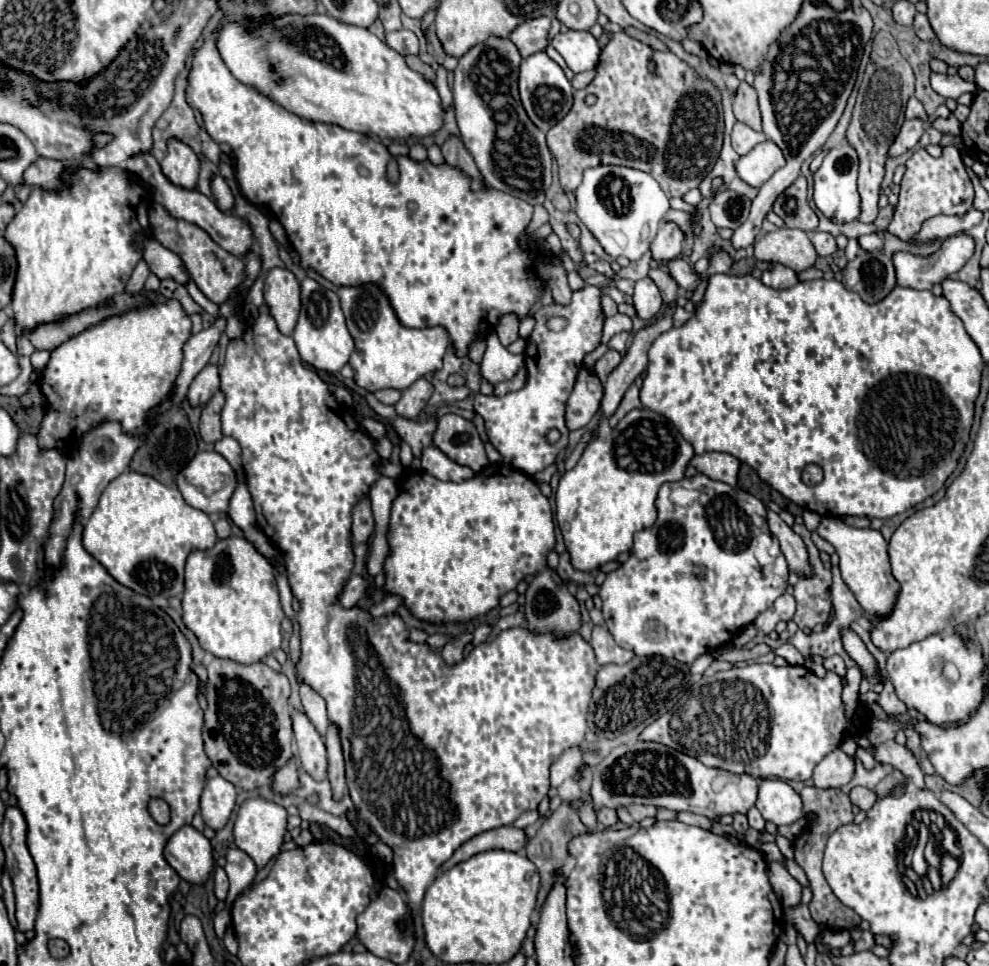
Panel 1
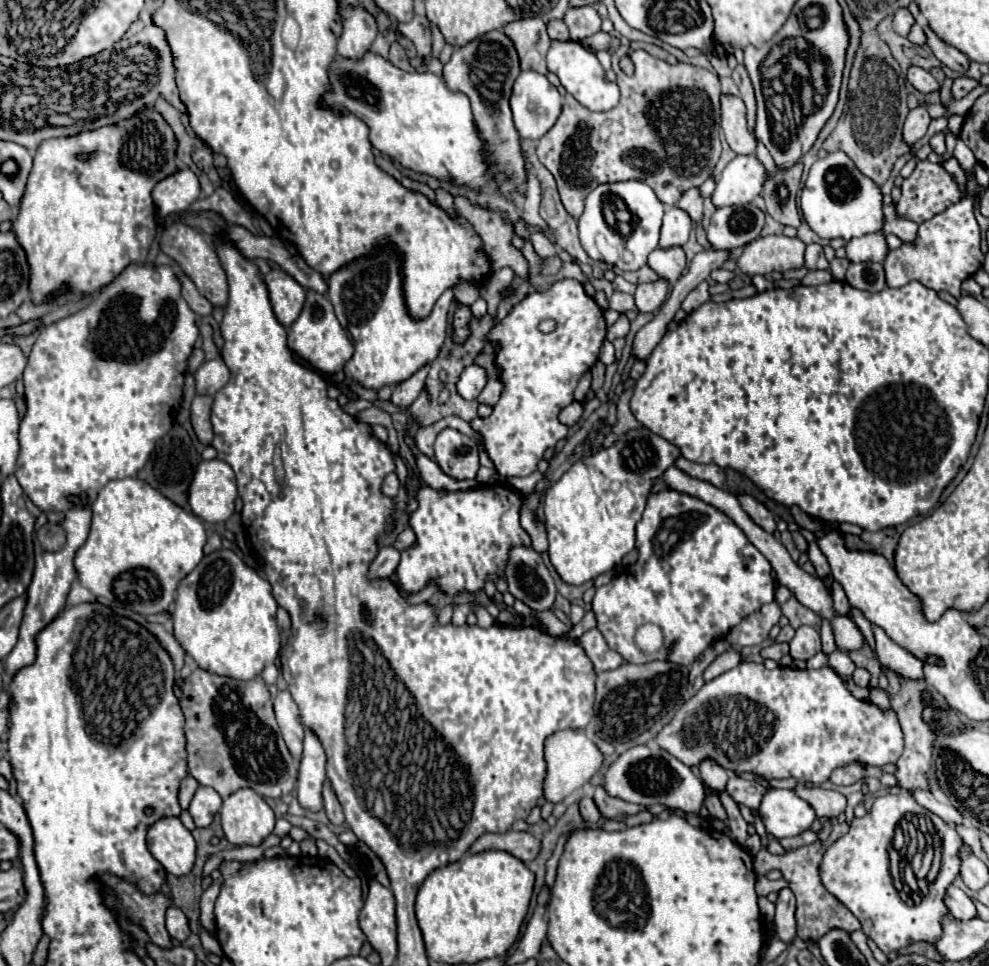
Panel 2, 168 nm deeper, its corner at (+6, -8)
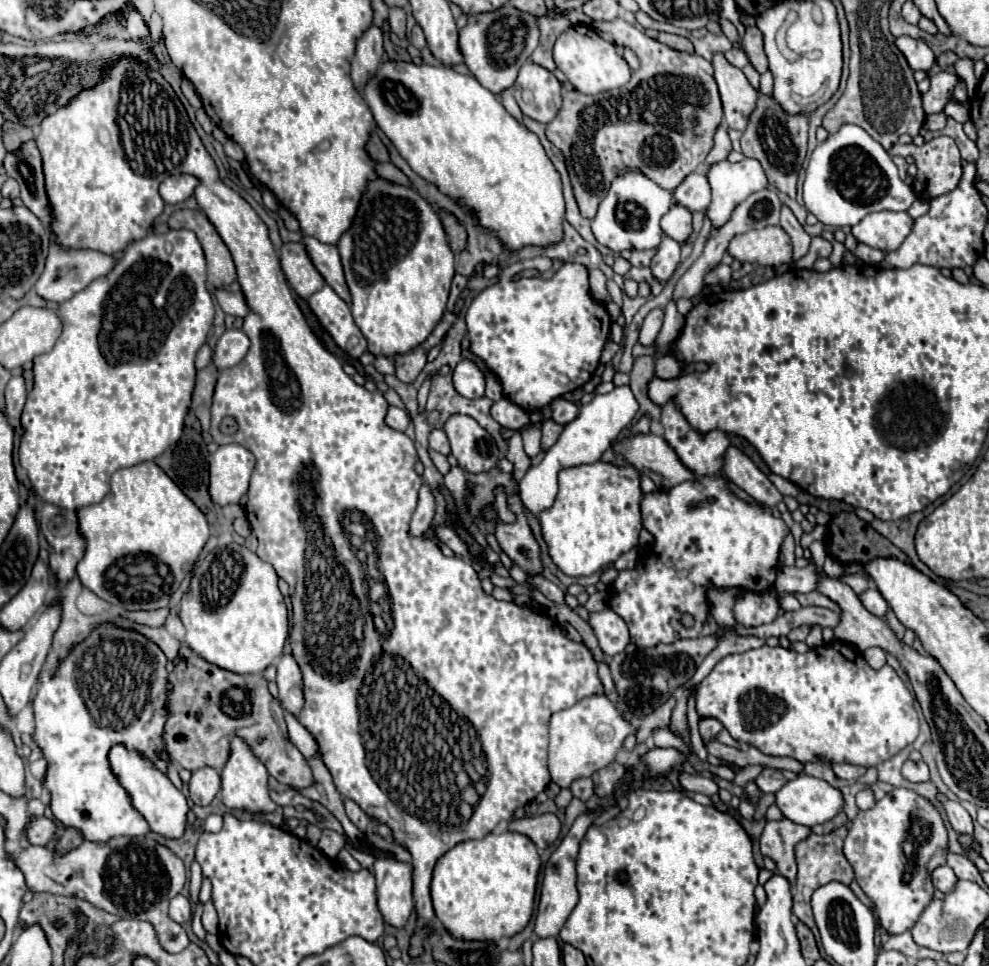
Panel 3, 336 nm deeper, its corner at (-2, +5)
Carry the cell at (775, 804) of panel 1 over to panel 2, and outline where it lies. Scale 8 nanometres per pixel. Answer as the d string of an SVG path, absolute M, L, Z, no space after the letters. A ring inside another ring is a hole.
M769 789L759 807L759 815L767 831L777 839L795 837L811 829L817 819L813 807L791 789Z

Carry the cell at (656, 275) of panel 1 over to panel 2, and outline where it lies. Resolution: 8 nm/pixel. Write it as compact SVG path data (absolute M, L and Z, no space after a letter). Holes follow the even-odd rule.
M645 265L645 267L637 269L637 271L627 271L623 277L627 281L633 281L633 283L645 283L645 281L655 281L659 275L649 265Z

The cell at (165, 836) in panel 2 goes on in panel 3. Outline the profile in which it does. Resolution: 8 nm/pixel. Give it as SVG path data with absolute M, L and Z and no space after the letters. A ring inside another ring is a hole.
M113 746L113 750L109 752L109 762L111 762L113 772L119 776L121 786L129 792L133 806L149 822L151 830L161 834L163 838L181 838L187 828L189 804L185 796L171 784L171 780L159 770L155 770L149 760L141 758L137 752L125 750L123 746Z

